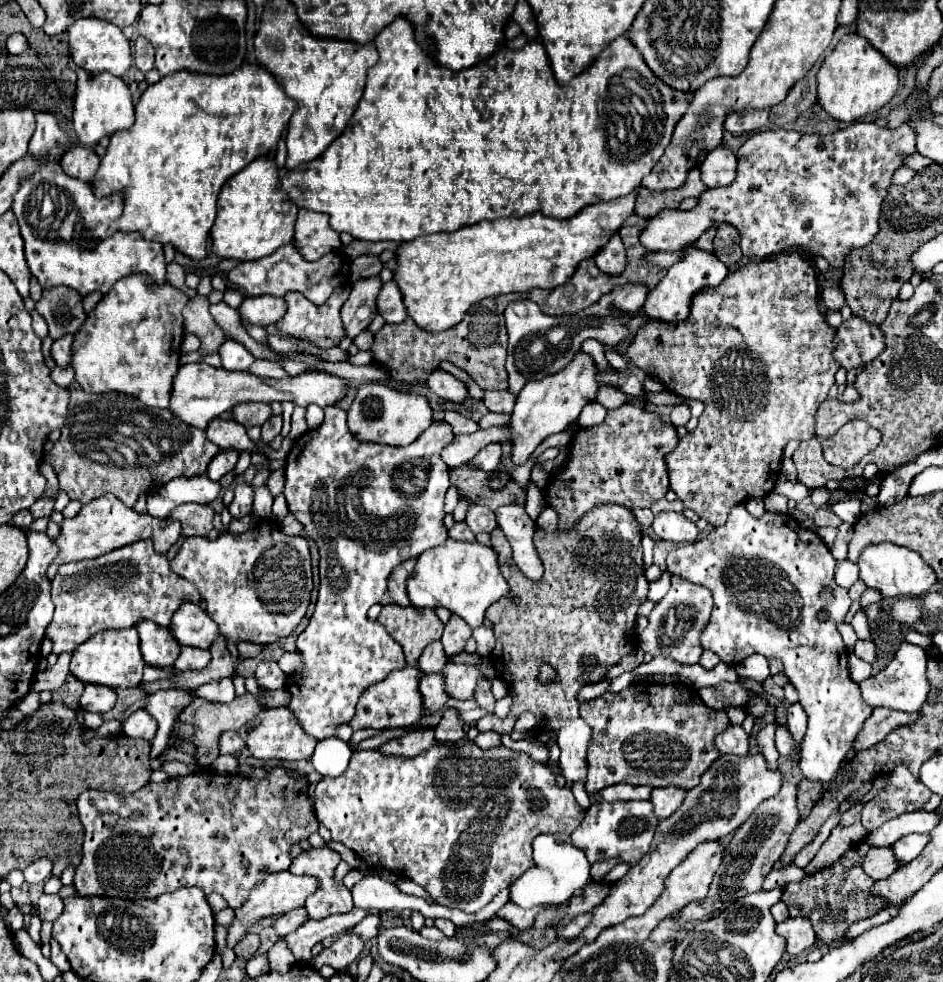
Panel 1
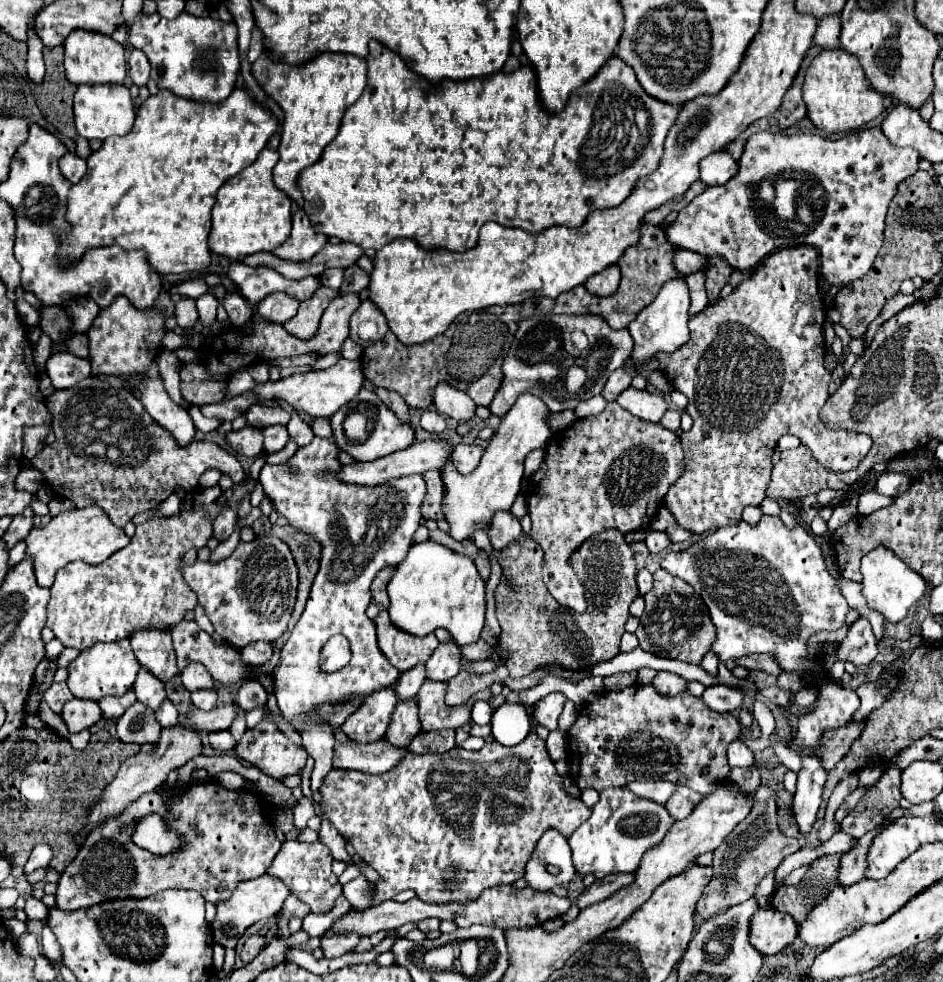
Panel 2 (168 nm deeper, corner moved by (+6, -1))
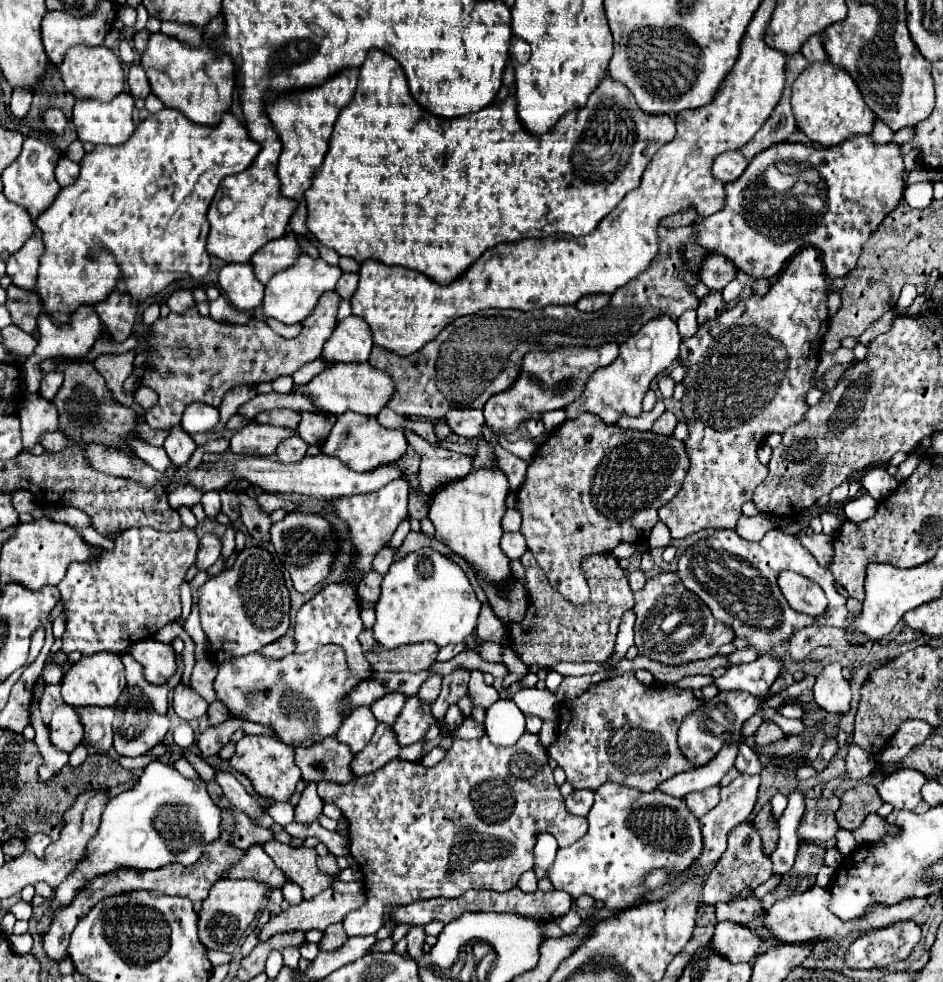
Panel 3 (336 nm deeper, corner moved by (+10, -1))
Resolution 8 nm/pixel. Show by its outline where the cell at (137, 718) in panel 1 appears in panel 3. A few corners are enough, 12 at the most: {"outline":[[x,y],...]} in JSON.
{"outline":[[127,685],[115,705],[113,747],[147,755],[169,731],[139,689]]}

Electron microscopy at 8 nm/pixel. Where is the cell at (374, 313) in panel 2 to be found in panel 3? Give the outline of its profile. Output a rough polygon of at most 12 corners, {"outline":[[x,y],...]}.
{"outline":[[345,317],[325,343],[325,365],[367,361],[369,325]]}

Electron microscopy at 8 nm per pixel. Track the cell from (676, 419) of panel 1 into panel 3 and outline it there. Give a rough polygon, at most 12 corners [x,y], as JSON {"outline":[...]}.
{"outline":[[665,411],[655,423],[653,433],[673,435],[677,419]]}

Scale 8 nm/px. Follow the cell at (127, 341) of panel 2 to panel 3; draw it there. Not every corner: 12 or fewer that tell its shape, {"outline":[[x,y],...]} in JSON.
{"outline":[[179,425],[169,429],[165,451],[175,467],[183,467],[195,441]]}

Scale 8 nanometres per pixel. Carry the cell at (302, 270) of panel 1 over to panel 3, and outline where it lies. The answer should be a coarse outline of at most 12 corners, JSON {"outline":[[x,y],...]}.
{"outline":[[227,263],[219,289],[239,311],[263,301],[249,263]]}

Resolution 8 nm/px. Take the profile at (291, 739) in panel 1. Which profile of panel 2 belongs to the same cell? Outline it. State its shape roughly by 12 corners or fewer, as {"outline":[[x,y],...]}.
{"outline":[[273,723],[247,729],[235,755],[273,779],[305,767],[305,747]]}

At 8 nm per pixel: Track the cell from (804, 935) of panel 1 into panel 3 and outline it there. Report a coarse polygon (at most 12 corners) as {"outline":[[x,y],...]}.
{"outline":[[731,921],[717,923],[709,947],[727,961],[753,963],[761,939]]}

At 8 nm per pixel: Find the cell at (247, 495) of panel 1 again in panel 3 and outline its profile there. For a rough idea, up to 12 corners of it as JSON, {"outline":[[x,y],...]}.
{"outline":[[213,533],[201,539],[195,567],[207,571],[219,559],[221,539]]}

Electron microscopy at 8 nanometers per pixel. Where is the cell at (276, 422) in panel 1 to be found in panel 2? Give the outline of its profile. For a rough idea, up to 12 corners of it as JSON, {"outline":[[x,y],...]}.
{"outline":[[281,425],[261,429],[267,453],[283,449],[289,433]]}

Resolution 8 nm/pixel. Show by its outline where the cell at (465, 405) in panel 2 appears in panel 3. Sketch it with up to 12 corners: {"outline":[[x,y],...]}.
{"outline":[[455,409],[447,413],[453,433],[469,441],[481,437],[483,413]]}

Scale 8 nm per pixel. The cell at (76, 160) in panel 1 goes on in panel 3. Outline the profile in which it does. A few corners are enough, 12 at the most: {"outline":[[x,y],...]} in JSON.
{"outline":[[61,157],[55,167],[55,179],[61,187],[79,177],[79,165]]}

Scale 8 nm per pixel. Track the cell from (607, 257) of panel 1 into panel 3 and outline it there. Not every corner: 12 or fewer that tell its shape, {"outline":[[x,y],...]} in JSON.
{"outline":[[589,295],[577,303],[583,313],[599,311],[609,303],[609,295]]}

